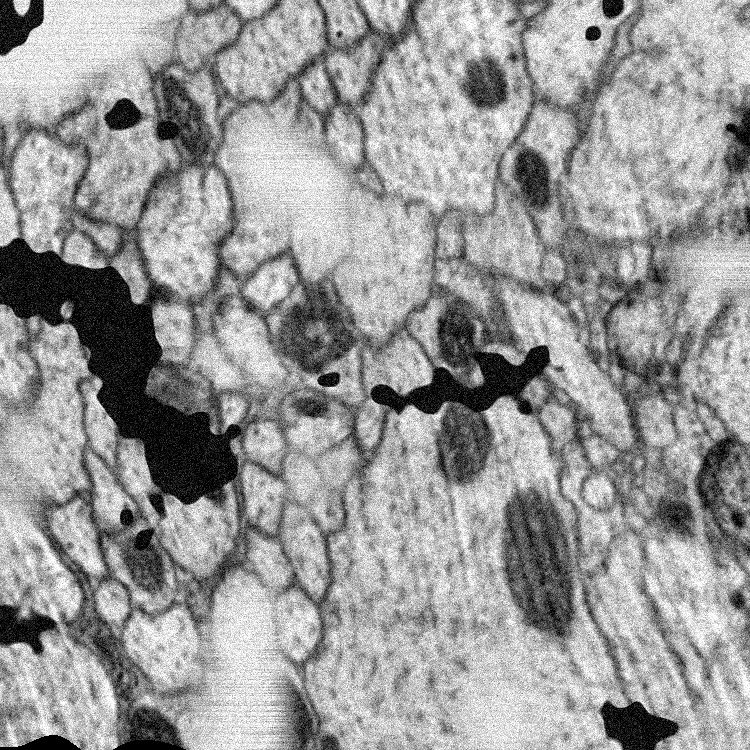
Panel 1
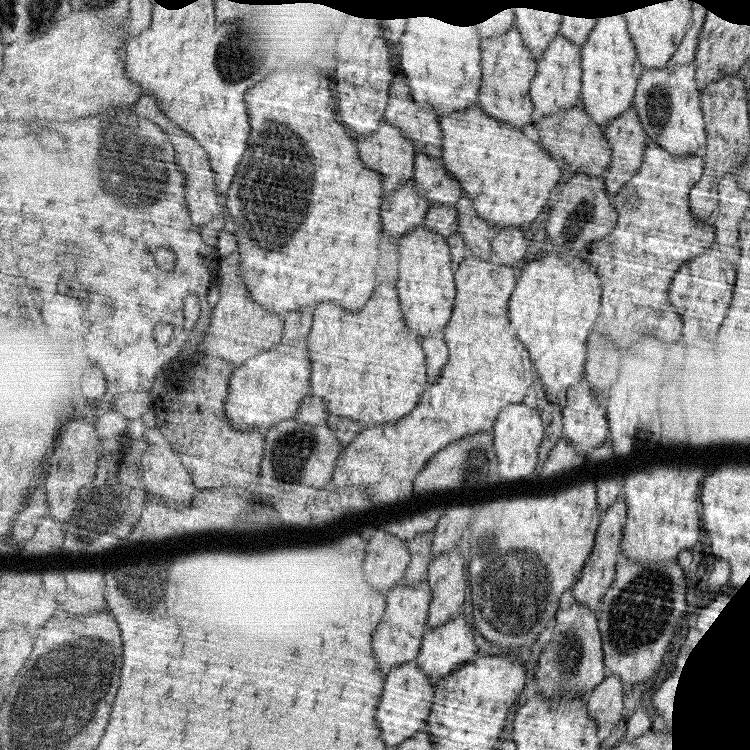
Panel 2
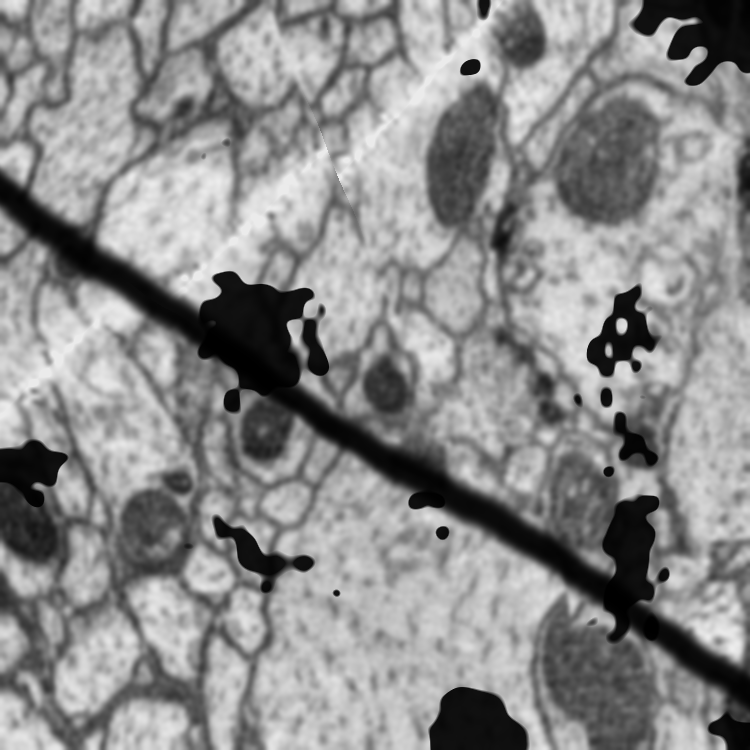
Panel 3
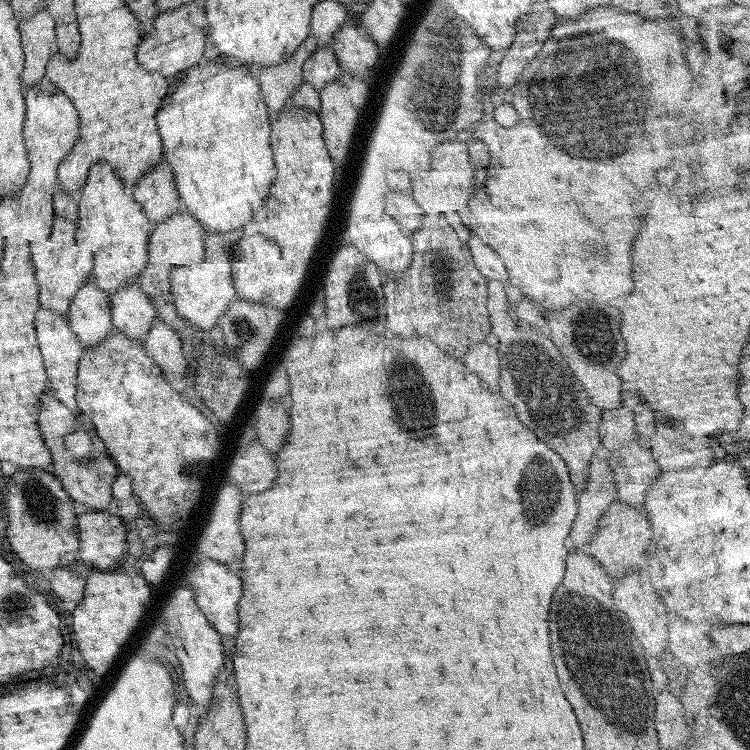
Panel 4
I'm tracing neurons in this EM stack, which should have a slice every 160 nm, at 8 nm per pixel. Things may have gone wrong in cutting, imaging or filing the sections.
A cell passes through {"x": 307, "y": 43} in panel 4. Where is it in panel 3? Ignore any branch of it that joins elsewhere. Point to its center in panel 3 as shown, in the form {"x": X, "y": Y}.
{"x": 282, "y": 122}

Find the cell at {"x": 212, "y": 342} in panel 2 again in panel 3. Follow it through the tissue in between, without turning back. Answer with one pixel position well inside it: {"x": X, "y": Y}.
{"x": 450, "y": 291}

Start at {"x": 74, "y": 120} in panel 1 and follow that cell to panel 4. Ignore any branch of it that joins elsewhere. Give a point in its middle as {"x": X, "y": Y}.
{"x": 116, "y": 105}

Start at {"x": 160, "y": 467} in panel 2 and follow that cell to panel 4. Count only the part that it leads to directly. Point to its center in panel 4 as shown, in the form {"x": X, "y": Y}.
{"x": 481, "y": 359}

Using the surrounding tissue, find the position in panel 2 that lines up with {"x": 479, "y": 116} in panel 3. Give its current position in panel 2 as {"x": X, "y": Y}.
{"x": 275, "y": 128}

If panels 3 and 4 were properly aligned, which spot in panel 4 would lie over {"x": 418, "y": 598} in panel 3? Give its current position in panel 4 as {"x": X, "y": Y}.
{"x": 420, "y": 585}

